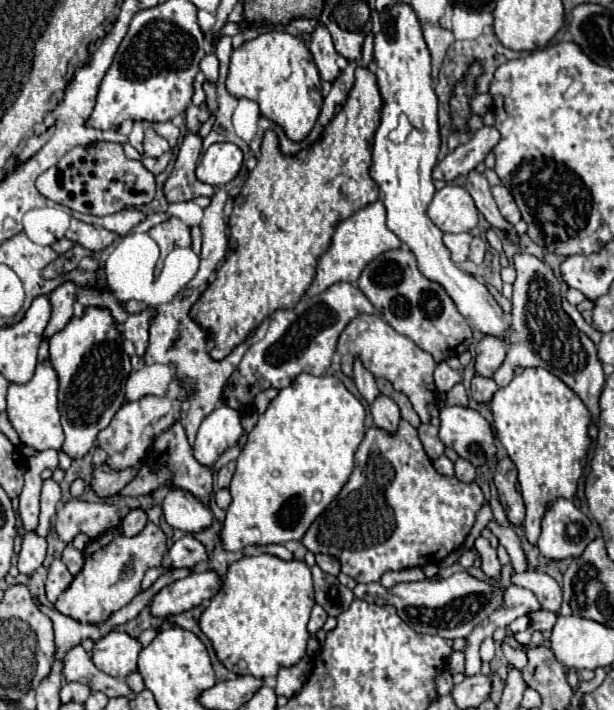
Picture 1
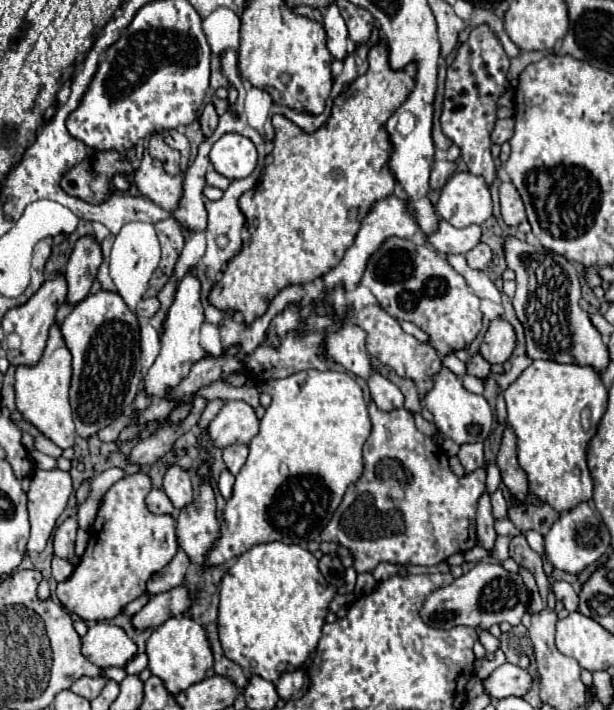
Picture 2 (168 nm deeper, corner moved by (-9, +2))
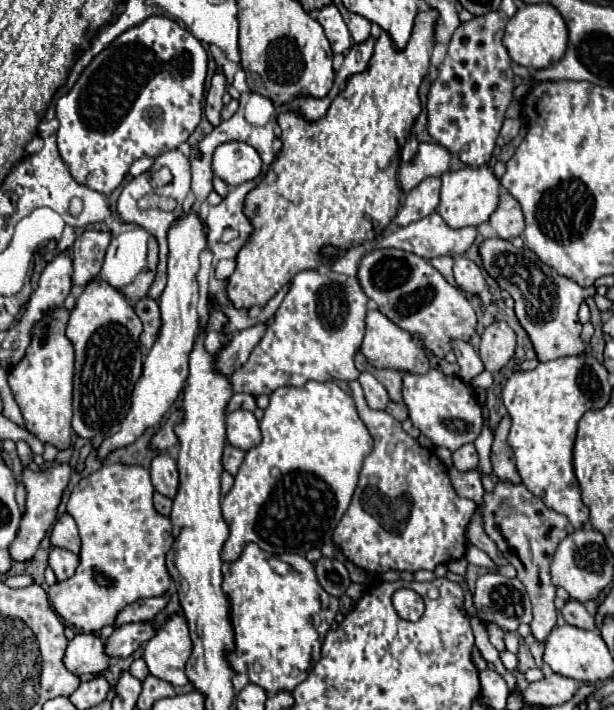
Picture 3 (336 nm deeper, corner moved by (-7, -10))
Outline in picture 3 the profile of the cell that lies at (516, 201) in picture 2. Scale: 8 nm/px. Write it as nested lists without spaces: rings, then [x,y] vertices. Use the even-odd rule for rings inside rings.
[[[506,190],[500,192],[500,204],[492,212],[488,224],[504,240],[512,240],[524,232],[524,216],[522,216],[520,204],[516,202],[516,198],[510,192],[506,192]]]

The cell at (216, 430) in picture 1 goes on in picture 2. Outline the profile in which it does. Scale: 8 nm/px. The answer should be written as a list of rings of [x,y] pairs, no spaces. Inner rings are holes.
[[[232,400],[216,414],[208,426],[208,438],[214,448],[248,444],[258,434],[258,418],[246,402]]]

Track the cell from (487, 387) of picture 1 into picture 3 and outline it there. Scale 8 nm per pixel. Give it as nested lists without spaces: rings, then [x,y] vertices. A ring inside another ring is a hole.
[[[452,340],[452,352],[456,354],[458,358],[458,364],[460,364],[460,378],[464,382],[470,382],[476,374],[480,374],[484,370],[484,364],[478,356],[478,352],[470,346],[470,342],[464,342],[464,340]]]

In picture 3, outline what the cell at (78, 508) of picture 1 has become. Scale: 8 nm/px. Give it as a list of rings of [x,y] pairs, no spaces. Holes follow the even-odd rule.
[[[52,548],[50,558],[48,558],[48,564],[54,570],[54,574],[56,574],[58,580],[70,578],[76,572],[78,562],[80,562],[78,556],[72,554],[72,552],[68,552],[68,550],[64,550],[64,548]]]

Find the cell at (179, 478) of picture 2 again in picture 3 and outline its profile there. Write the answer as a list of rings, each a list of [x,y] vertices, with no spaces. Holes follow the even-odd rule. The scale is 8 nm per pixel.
[[[160,452],[152,464],[150,464],[150,476],[152,476],[152,484],[154,488],[172,498],[176,496],[176,488],[178,488],[178,470],[176,470],[176,460],[168,454],[168,452]]]

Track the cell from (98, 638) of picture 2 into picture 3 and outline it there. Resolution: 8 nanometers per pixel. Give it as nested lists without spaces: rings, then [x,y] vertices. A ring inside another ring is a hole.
[[[76,634],[66,648],[64,666],[80,676],[80,674],[100,674],[108,668],[108,656],[104,654],[104,642],[96,634]]]

